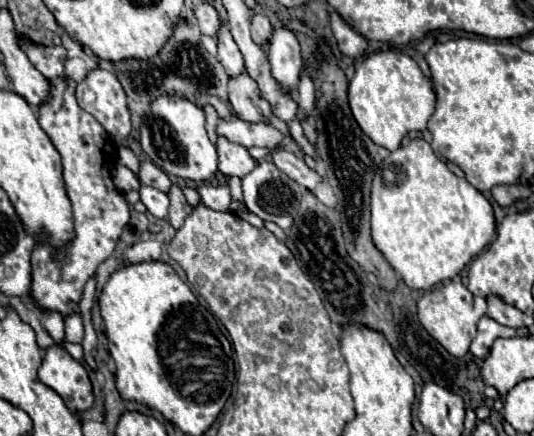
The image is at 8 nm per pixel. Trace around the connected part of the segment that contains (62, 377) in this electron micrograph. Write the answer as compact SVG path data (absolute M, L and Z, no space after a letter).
M49 346L45 350L39 380L53 388L67 404L71 412L83 412L93 406L93 392L87 370L83 364L71 358L71 354L61 346Z

